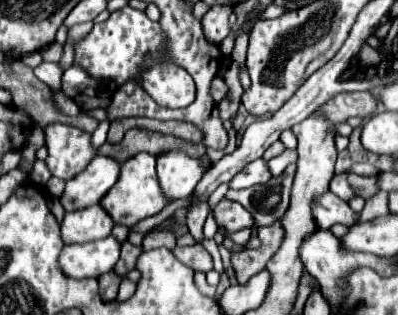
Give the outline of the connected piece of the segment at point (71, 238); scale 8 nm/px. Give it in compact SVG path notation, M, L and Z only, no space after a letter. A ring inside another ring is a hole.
M101 204L67 212L61 222L61 238L65 244L81 244L105 238L113 228L113 218Z

